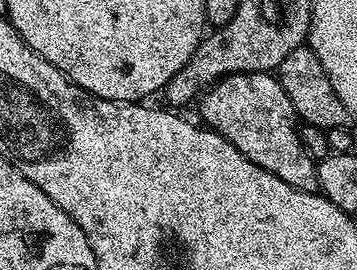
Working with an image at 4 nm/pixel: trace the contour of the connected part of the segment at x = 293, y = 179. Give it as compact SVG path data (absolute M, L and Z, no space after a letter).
M237 72L233 76L222 76L216 84L205 89L200 97L201 116L204 127L212 128L239 154L243 154L255 166L275 174L275 178L283 178L287 186L298 188L304 192L317 192L317 164L309 157L309 152L305 149L305 144L301 141L301 136L297 133L299 117L295 109L291 106L291 98L287 98L287 90L277 81L273 72Z

